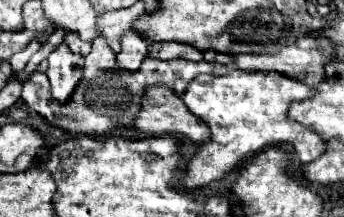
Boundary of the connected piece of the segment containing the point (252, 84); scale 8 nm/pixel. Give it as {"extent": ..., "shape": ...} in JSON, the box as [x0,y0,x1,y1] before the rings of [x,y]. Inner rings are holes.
{"extent":[180,71,326,189],"shape":[[[232,71],[228,75],[198,75],[194,77],[182,101],[192,115],[204,121],[210,127],[210,139],[200,143],[200,149],[192,155],[186,165],[186,173],[180,179],[180,189],[196,189],[208,185],[210,181],[224,179],[232,169],[236,169],[244,159],[268,149],[292,145],[298,163],[310,163],[324,153],[326,143],[300,123],[288,119],[288,107],[292,101],[302,101],[304,97],[314,95],[310,87],[296,79],[288,79],[280,73],[262,73],[262,71]]]}

